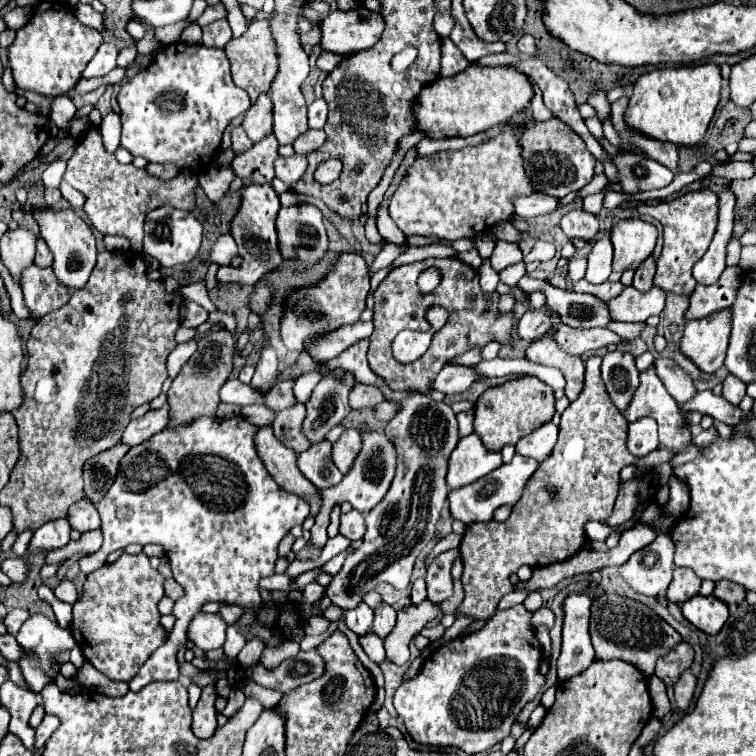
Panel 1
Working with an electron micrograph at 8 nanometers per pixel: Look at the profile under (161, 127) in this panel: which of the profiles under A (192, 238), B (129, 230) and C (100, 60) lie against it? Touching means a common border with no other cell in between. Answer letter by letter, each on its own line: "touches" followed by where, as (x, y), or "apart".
A: apart
B: touches (190, 171)
C: apart

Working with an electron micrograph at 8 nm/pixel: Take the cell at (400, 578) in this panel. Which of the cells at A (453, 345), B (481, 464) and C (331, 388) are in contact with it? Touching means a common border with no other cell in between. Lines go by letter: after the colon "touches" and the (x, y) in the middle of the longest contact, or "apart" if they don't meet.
A: touches (382, 379)
B: touches (447, 463)
C: touches (353, 375)

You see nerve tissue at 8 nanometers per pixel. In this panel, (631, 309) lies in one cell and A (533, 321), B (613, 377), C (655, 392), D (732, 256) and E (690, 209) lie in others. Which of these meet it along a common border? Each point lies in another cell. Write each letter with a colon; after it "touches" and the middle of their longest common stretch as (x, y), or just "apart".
A: apart
B: apart
C: apart
D: apart
E: touches (660, 288)

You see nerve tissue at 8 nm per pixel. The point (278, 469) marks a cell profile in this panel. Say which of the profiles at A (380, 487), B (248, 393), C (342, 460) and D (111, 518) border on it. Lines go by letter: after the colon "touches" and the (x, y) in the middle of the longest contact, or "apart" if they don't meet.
A: touches (320, 502)
B: apart
C: apart
D: touches (273, 478)

